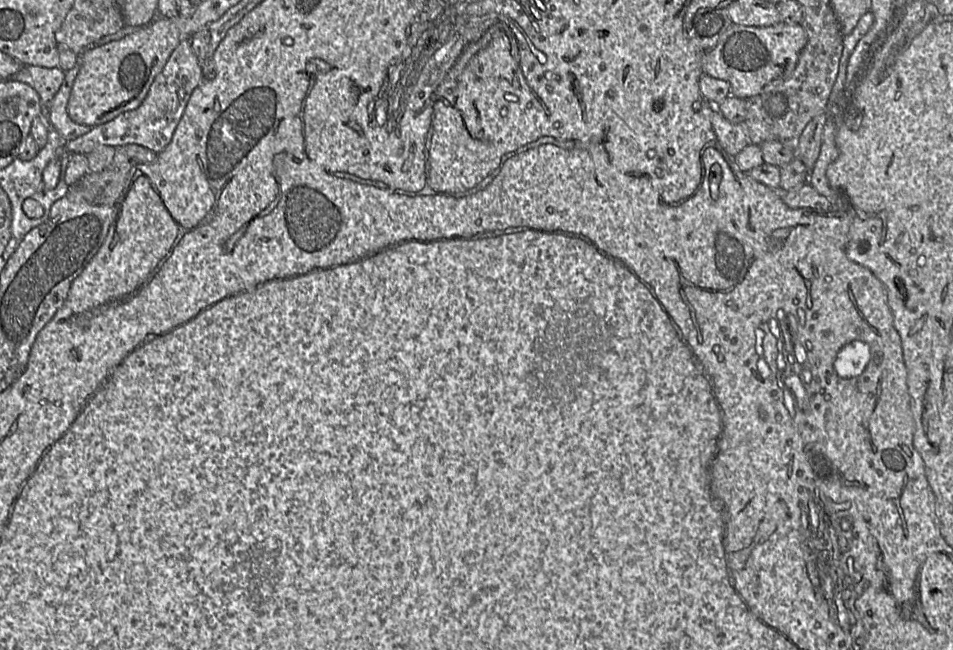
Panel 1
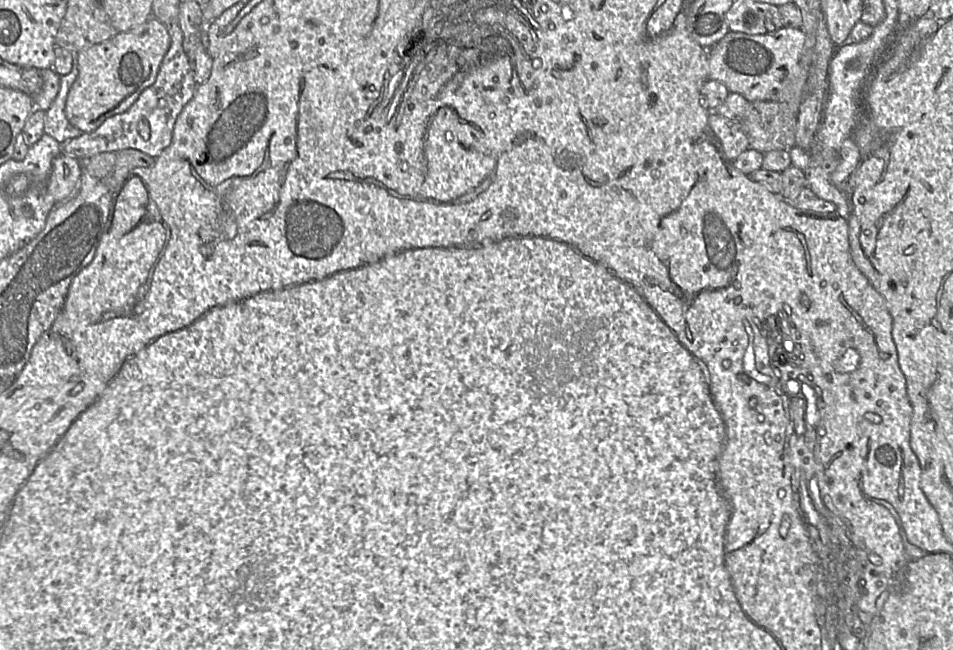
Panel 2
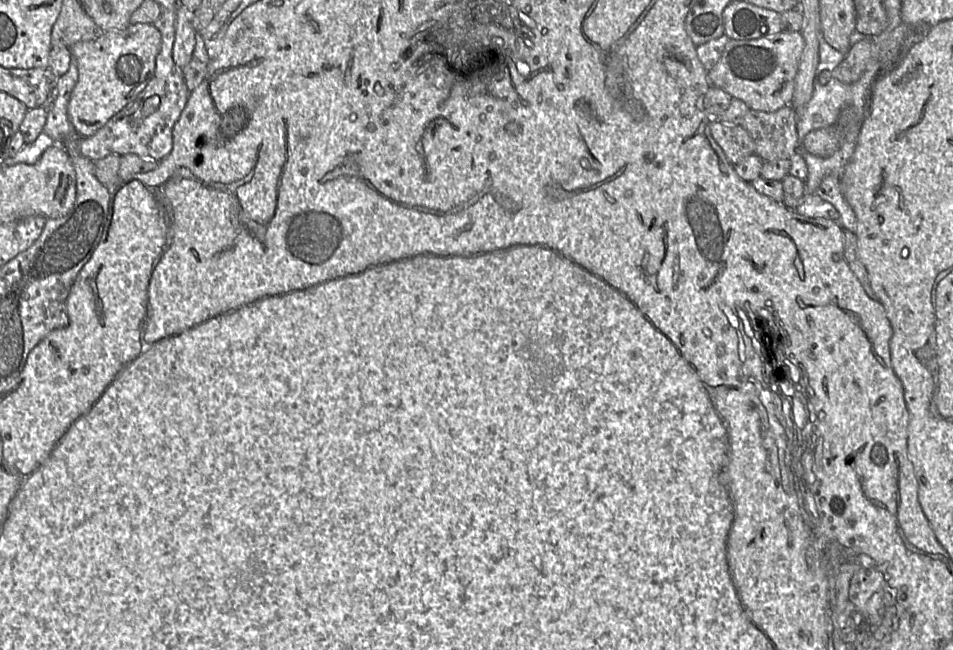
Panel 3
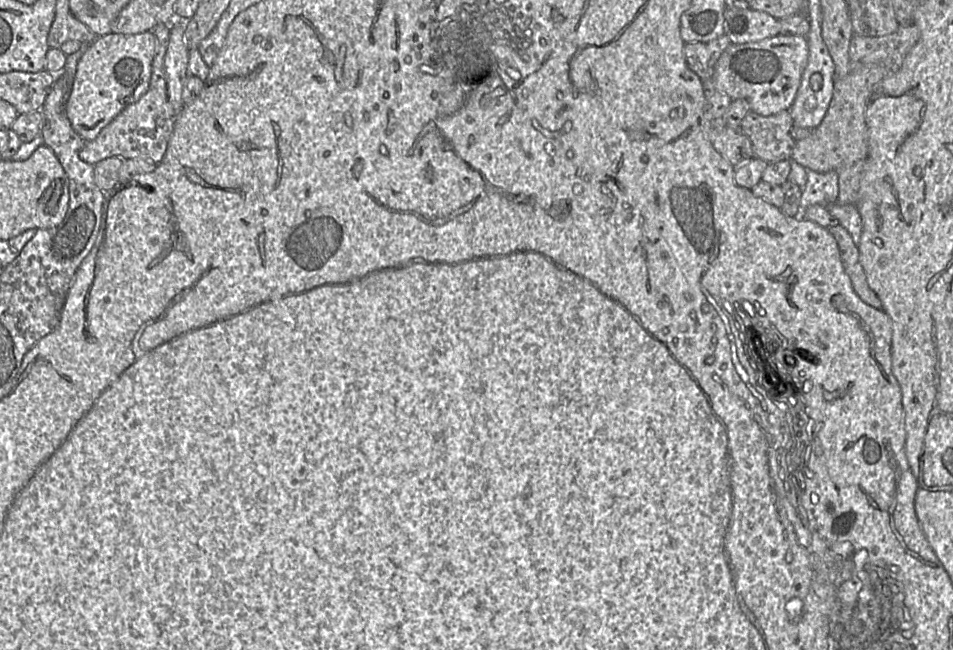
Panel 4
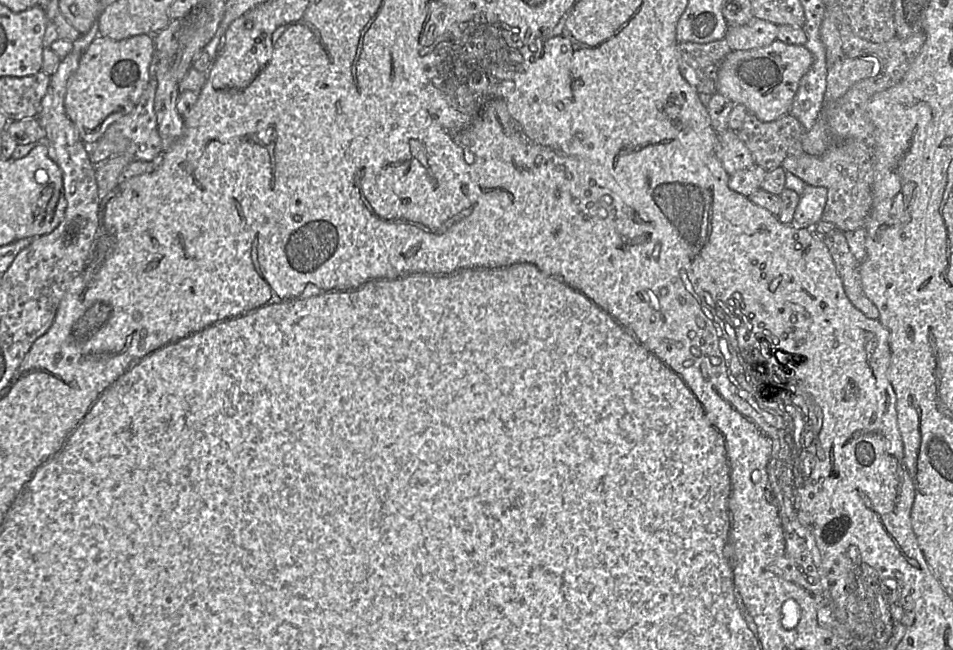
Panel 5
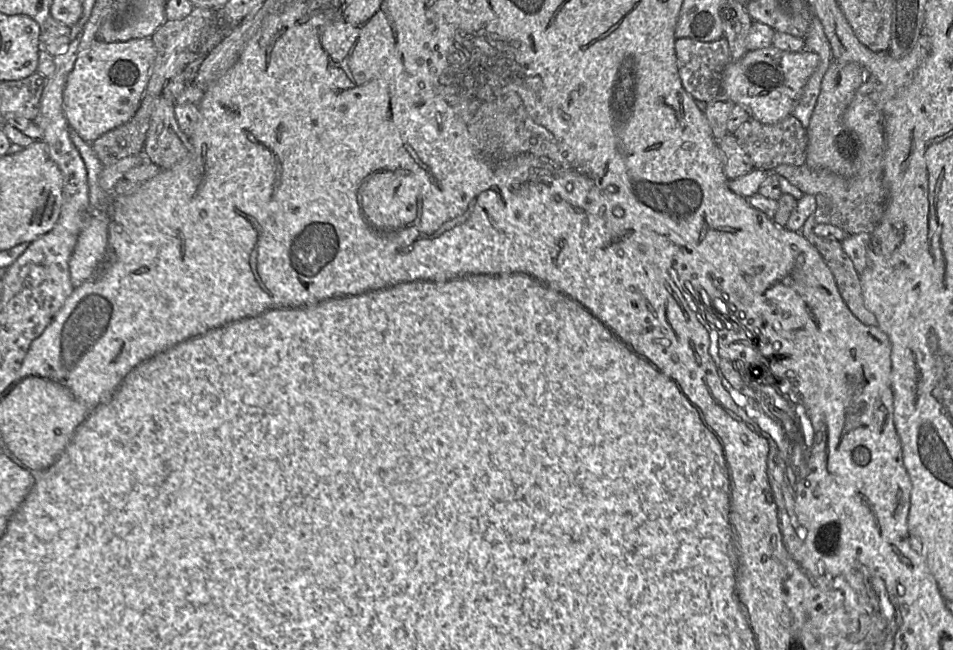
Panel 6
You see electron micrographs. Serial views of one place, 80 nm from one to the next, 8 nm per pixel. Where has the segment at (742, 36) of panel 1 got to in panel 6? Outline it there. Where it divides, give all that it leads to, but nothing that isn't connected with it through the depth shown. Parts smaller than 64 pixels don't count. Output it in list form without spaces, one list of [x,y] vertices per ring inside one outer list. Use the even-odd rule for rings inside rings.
[[[772,45],[747,51],[740,59],[730,60],[721,79],[721,93],[734,104],[747,109],[762,124],[774,124],[790,115],[804,85],[819,64],[816,53],[802,49],[787,52]]]

